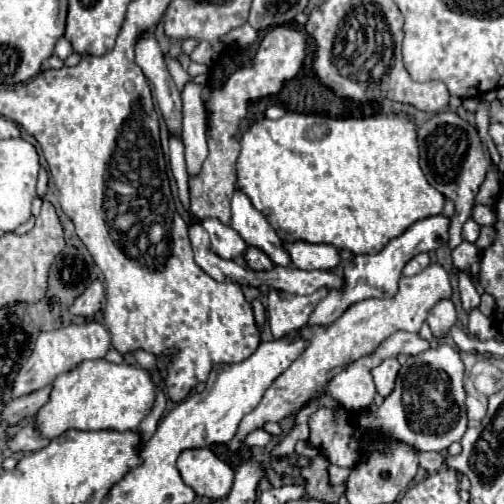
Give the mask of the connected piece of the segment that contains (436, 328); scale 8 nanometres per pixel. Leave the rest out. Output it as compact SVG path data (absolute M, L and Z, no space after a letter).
M445 299L445 301L437 301L437 305L429 311L429 317L427 317L427 323L433 331L433 335L441 335L443 331L449 331L449 327L457 321L455 317L455 307L451 303L451 299Z

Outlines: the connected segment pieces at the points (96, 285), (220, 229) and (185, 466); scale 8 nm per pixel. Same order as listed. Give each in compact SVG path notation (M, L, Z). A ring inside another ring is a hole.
M93 281L93 285L89 285L89 289L85 289L85 293L75 299L75 303L71 305L71 313L83 315L83 317L93 317L95 313L101 311L103 299L105 299L103 281Z
M213 217L201 219L199 223L207 229L207 233L209 233L209 237L211 237L211 249L213 249L219 257L223 257L223 259L237 259L239 255L245 253L245 249L247 249L245 241L243 241L241 235L239 235L235 229L231 229L229 225L223 225L221 221L217 221L217 219L213 219Z
M187 449L177 459L183 481L201 497L227 497L233 487L233 469L213 455L211 449Z

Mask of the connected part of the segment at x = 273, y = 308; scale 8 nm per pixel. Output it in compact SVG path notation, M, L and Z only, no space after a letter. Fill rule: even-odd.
M271 289L267 313L269 313L269 325L271 325L273 337L281 339L289 333L295 333L303 325L307 325L313 309L325 295L327 295L327 289L319 289L317 293L305 295L305 297Z

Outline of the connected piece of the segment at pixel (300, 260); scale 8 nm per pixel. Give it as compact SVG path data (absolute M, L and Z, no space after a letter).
M285 243L291 261L297 269L319 269L331 271L341 263L339 251L333 245L311 245L311 243Z

